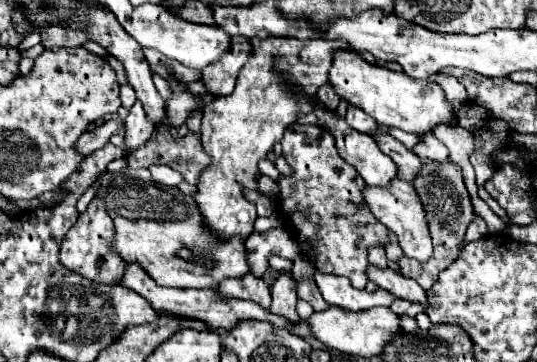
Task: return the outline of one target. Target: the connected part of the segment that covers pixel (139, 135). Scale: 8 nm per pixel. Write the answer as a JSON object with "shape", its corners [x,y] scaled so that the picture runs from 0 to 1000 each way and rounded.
{"shape":[[[253,282],[242,298],[242,315],[231,331],[231,348],[235,348],[235,414],[246,414],[250,403],[253,409],[264,403],[268,387],[279,381],[291,354],[287,337],[276,337],[276,320],[268,315],[268,293],[261,282]]]}

